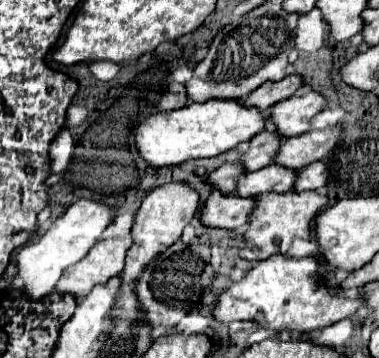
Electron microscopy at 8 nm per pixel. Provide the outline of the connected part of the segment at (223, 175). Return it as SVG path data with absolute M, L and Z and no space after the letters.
M225 163L225 165L221 165L219 169L215 169L213 173L209 173L209 175L205 177L205 183L207 183L209 187L221 191L221 193L231 195L233 189L235 189L237 177L243 175L243 173L245 173L245 171L243 171L237 163Z

